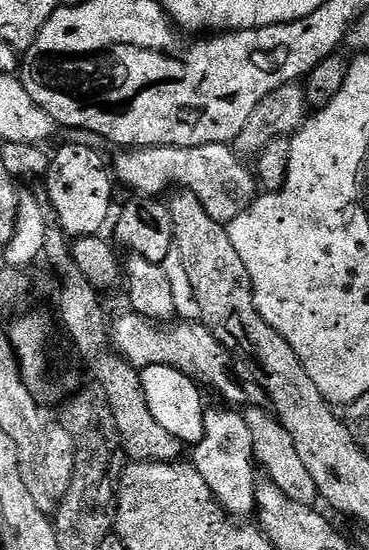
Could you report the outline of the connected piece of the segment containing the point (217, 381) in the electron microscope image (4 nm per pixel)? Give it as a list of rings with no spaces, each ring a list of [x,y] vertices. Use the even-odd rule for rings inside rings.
[[[130,310],[124,312],[124,316],[117,317],[115,322],[113,320],[109,335],[115,351],[134,368],[140,370],[149,366],[175,368],[200,385],[208,384],[223,399],[220,401],[239,410],[246,407],[262,408],[267,404],[267,396],[255,383],[244,379],[235,363],[235,357],[229,350],[225,350],[221,342],[217,342],[217,338],[213,338],[211,331],[201,322],[156,322],[141,318]]]

